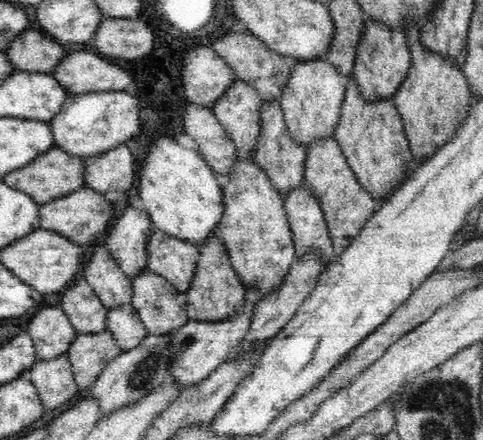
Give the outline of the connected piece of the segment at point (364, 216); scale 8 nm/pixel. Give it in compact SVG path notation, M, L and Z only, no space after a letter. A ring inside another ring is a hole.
M326 136L317 139L315 142L310 142L305 150L304 180L306 186L320 202L332 238L333 252L337 256L353 242L355 237L358 237L364 224L376 211L376 201L372 198L372 194L358 182L354 171L351 171L336 138Z

